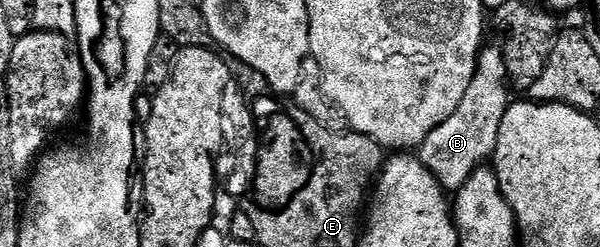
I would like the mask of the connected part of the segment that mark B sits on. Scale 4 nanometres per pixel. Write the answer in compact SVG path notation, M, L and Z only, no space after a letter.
M486 44L477 57L477 70L471 79L471 87L467 87L459 107L455 107L455 115L451 115L451 119L443 119L443 123L439 123L439 127L435 127L435 131L431 131L419 147L422 163L445 190L462 189L473 172L492 158L503 115L511 104L509 93L510 78L502 46Z

